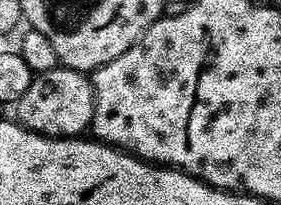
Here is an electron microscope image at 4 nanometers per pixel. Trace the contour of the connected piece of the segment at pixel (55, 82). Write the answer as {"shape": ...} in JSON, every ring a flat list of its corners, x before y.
{"shape":[[56,67,37,73,31,79,28,90,20,94,16,102,17,123,41,136,51,136,57,140,78,138,89,129,94,109,94,85,85,72,71,68]]}

